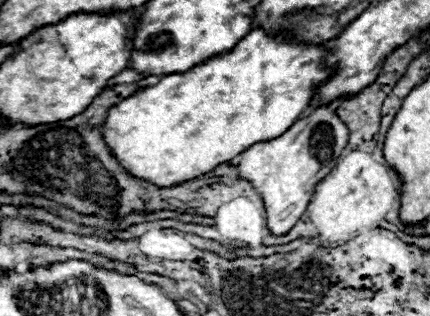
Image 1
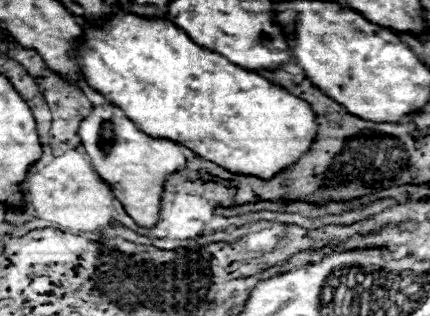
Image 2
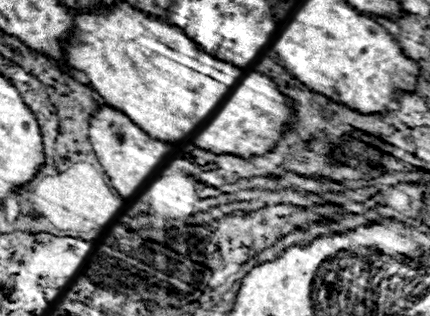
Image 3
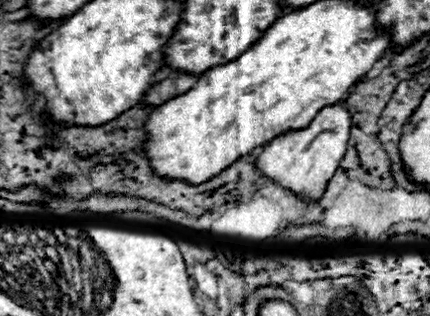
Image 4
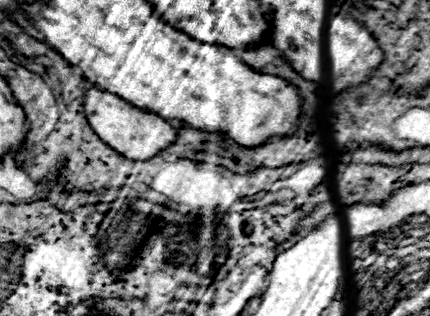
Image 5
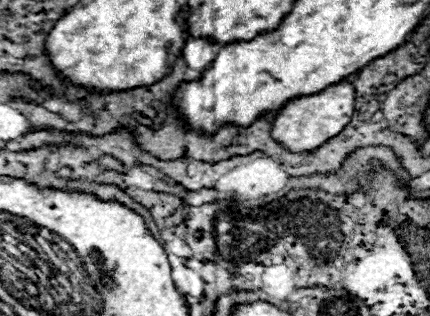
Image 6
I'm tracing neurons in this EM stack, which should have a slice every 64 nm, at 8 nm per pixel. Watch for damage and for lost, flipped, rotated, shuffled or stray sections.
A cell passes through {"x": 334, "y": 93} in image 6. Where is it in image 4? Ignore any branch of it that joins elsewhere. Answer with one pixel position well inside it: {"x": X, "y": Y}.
{"x": 306, "y": 161}

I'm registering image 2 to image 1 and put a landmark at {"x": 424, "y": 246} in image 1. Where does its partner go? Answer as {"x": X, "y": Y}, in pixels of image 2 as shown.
{"x": 5, "y": 246}

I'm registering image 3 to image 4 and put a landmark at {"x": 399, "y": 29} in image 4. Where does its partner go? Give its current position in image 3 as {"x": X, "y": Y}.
{"x": 38, "y": 26}

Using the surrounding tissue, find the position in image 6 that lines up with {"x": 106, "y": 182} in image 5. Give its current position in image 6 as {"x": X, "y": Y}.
{"x": 335, "y": 183}

